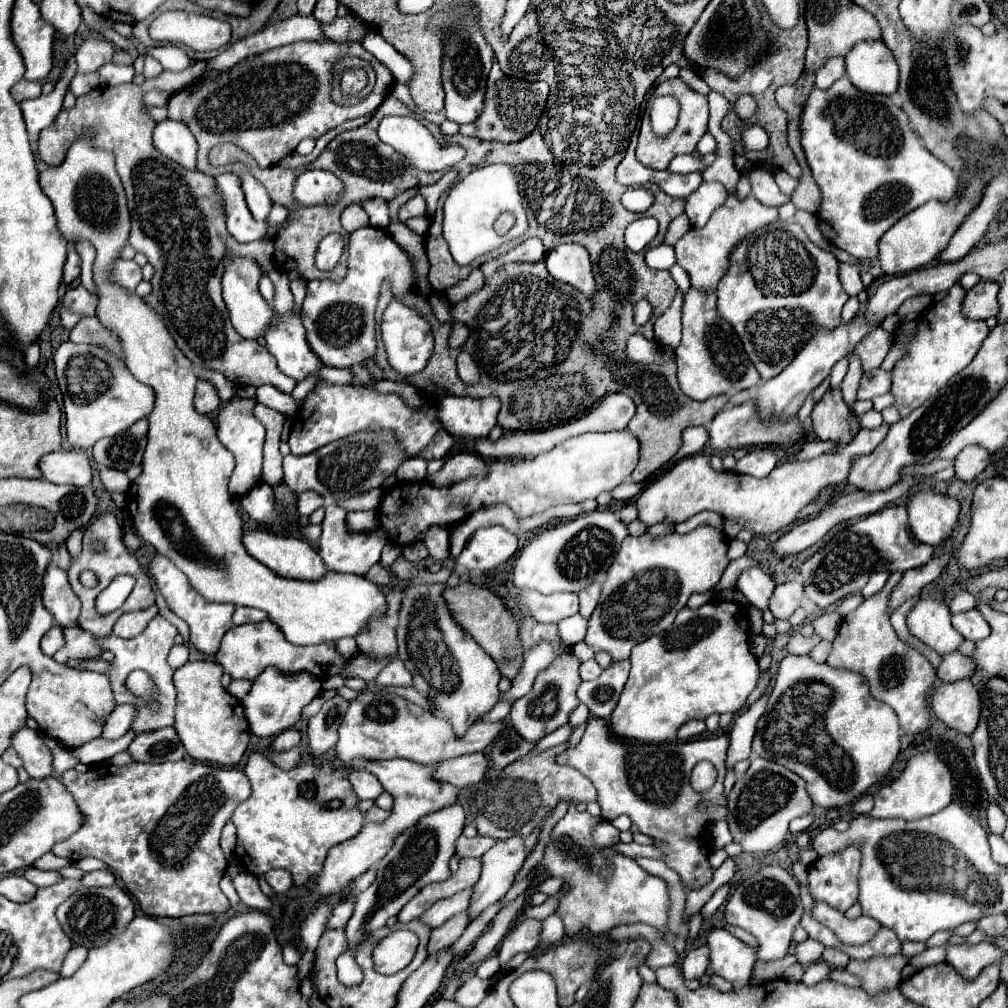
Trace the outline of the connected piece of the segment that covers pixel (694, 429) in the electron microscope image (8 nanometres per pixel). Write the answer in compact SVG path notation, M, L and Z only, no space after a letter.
M691 426L691 428L683 430L681 438L683 438L683 444L681 444L679 452L675 454L677 462L683 460L683 458L687 458L687 456L693 456L693 454L701 452L701 448L705 446L705 442L707 442L709 436L707 436L707 430L703 426Z

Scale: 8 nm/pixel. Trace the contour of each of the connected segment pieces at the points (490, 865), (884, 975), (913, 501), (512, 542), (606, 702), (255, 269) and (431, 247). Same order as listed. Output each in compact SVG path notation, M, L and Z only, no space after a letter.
M521 836L497 842L483 856L483 872L473 886L467 914L471 920L479 918L483 910L495 904L513 884L515 874L525 862L525 844Z
M897 954L891 958L879 956L871 960L849 960L845 970L849 974L857 974L863 980L863 990L869 994L877 994L881 990L895 988L901 982L901 968L909 962L907 956Z
M917 490L907 498L907 514L913 538L929 546L939 546L949 538L957 522L959 502L933 490Z
M503 526L481 528L471 536L455 562L469 570L493 570L499 564L507 562L517 552L517 546L517 536Z
M621 660L603 670L599 678L591 682L581 682L577 696L591 710L591 714L595 714L597 718L609 718L615 704L619 702L619 696L629 676L629 668L631 662Z
M233 258L233 260L227 260L225 262L225 270L223 270L223 278L221 278L221 284L223 284L223 300L229 308L229 314L231 314L231 324L233 328L243 336L243 338L259 338L265 334L265 326L271 324L271 320L275 318L275 312L273 308L265 302L265 298L261 296L259 292L259 280L263 276L263 270L261 266L253 260L253 258Z
M441 198L441 204L437 208L437 216L433 216L433 224L431 224L427 238L425 238L425 244L427 244L425 252L427 252L427 258L431 262L429 282L437 292L445 292L449 286L463 280L469 274L469 266L459 266L453 262L451 252L447 248L447 242L443 238L443 232L441 232L443 200L445 198Z

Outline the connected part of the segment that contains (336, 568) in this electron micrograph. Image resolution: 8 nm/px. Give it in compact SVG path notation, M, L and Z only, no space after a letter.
M329 504L325 506L325 520L323 520L323 532L321 532L321 538L319 538L319 556L323 558L325 566L331 570L331 572L341 572L341 574L365 574L373 564L379 562L379 556L381 556L381 550L383 546L389 542L385 530L377 528L373 532L367 532L367 534L353 534L349 532L347 524L345 524L345 510L335 506L335 504Z

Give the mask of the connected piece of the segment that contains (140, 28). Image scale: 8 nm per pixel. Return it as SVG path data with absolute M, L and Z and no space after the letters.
M151 18L133 24L133 36L135 36L141 44L145 44L145 46L155 46L155 42L149 38L149 32L147 32L149 24L151 24Z

